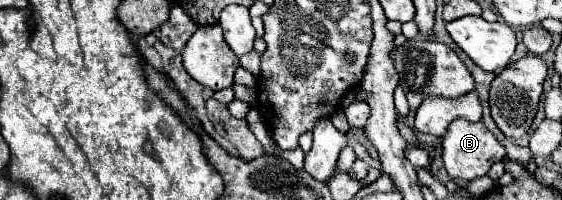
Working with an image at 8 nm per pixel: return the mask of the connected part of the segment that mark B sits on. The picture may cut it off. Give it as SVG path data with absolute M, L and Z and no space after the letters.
M455 119L449 125L447 133L443 135L443 163L445 163L447 173L453 179L473 181L477 177L483 177L493 163L503 161L505 157L507 157L505 147L483 125L483 121L479 121L479 123L467 123L467 119Z

